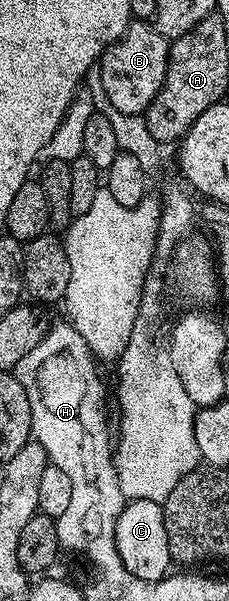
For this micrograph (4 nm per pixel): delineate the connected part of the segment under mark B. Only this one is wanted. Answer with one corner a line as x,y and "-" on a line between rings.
138,19
131,20
130,26
124,31
124,35
118,41
106,46
105,53
100,58
100,70
102,69
102,89
110,100
110,109
116,113
141,113
156,99
160,87
166,82
168,71
168,55
170,54
170,41
160,31
156,31
153,24
146,25

